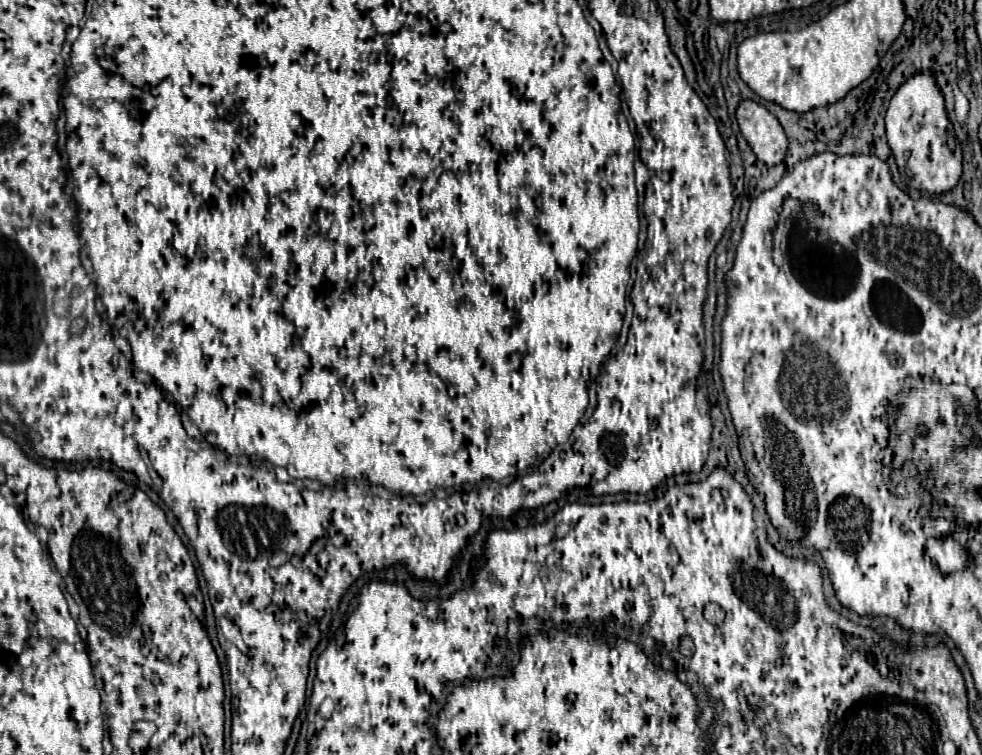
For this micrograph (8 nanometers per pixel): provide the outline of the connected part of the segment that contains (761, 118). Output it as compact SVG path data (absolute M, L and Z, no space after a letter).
M742 100L736 110L736 118L742 136L760 162L776 166L784 160L788 138L774 114L752 100Z

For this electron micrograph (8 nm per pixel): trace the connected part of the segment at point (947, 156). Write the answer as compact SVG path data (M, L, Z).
M934 74L908 78L894 94L886 112L886 138L898 166L910 166L922 192L946 194L962 176L962 150L948 148L950 122L944 112L944 98L934 82Z

